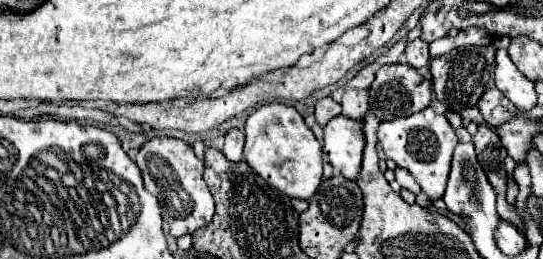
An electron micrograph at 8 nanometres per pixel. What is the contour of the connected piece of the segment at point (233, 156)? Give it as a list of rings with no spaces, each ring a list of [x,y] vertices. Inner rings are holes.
[[[230,129],[226,133],[226,143],[222,153],[226,155],[228,161],[232,163],[240,163],[242,161],[242,149],[244,149],[244,131],[240,129]]]

